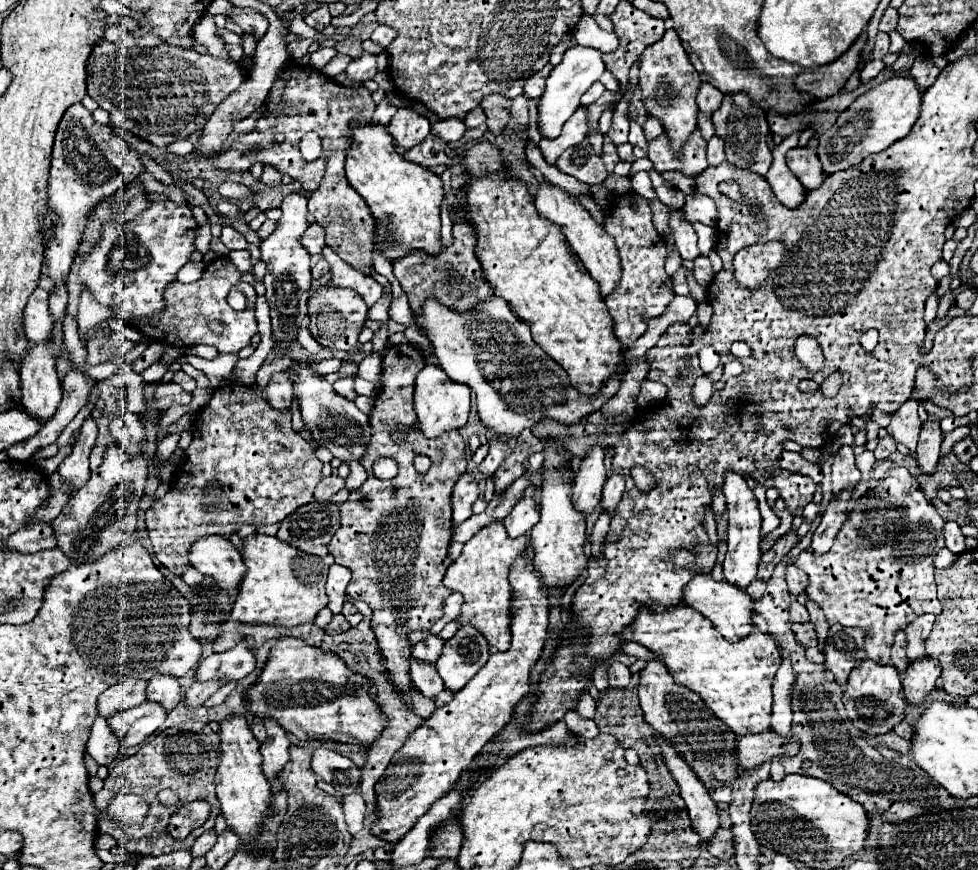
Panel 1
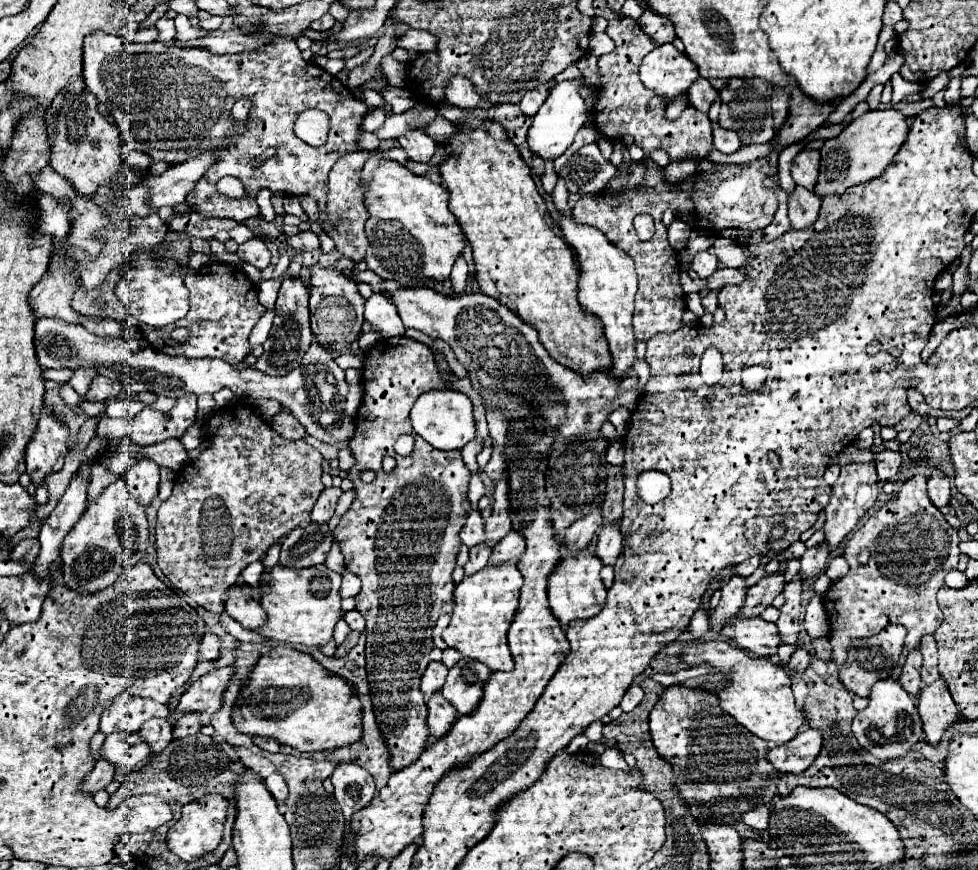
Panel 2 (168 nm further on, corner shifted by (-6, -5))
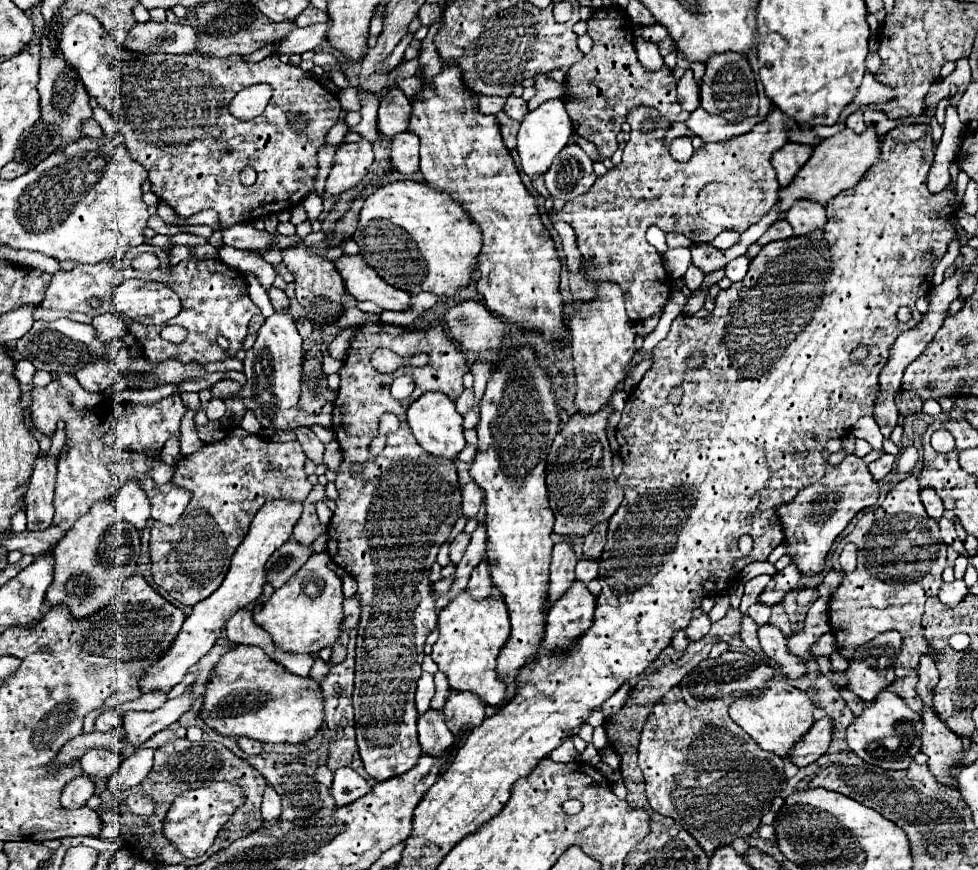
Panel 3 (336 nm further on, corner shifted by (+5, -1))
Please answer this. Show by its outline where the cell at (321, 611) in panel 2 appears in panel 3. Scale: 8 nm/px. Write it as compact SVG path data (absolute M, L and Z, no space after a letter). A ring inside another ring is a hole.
M327 553L313 555L283 587L279 587L271 599L253 615L255 623L261 625L273 641L291 653L317 653L327 645L333 645L341 633L343 621L343 591L341 579L327 567L331 557Z

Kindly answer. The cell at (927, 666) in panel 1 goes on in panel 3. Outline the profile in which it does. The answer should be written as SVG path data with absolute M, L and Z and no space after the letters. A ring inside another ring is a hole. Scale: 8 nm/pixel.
M923 707L921 711L923 733L921 733L921 751L929 757L927 765L935 779L943 785L955 785L955 775L951 773L953 767L959 765L961 757L961 737L957 737L941 717L937 717L935 709Z

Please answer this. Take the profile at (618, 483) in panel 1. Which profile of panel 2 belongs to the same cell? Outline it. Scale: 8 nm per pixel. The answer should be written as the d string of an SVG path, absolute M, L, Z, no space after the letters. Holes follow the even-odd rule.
M606 525L598 535L598 545L594 549L594 555L602 561L602 565L614 565L622 547L622 537L618 525Z

